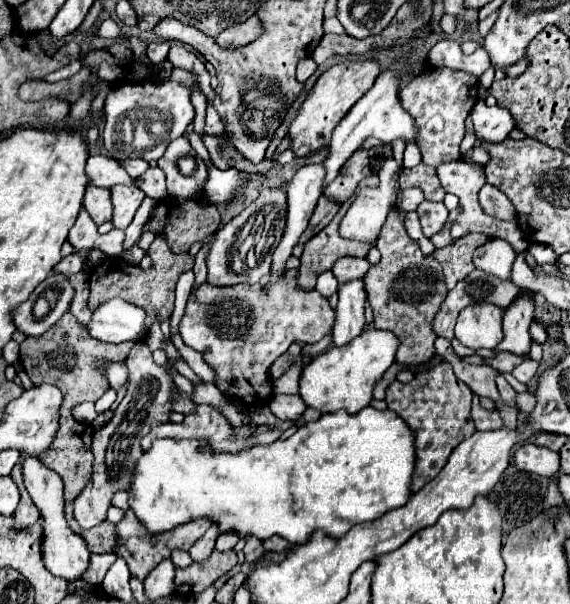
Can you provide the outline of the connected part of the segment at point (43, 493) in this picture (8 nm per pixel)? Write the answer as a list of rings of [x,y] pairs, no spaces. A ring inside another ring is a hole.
[[[26,456],[22,460],[22,474],[24,484],[34,500],[34,504],[40,508],[44,516],[44,566],[60,578],[66,578],[68,582],[78,580],[84,576],[84,572],[90,566],[90,548],[82,536],[70,530],[70,526],[64,520],[64,496],[62,496],[62,480],[56,476],[56,472],[50,472],[50,468],[44,468],[42,460],[36,456]]]

